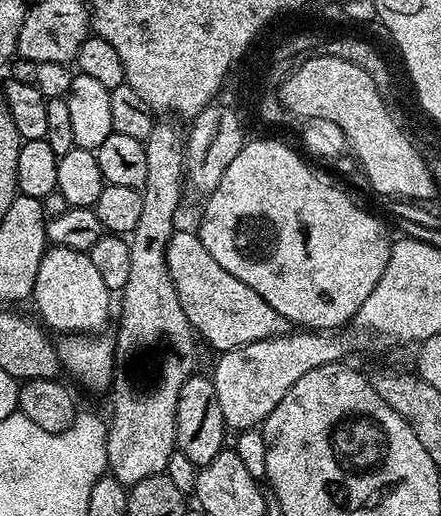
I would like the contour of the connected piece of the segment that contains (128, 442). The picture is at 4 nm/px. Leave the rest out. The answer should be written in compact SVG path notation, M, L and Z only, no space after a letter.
M159 120L154 123L149 132L145 143L145 184L141 191L141 216L137 220L137 228L133 228L133 232L129 236L129 280L125 280L125 288L121 291L123 298L123 311L119 314L119 331L113 334L113 345L115 348L115 377L113 379L113 389L110 391L111 397L111 422L107 426L107 468L110 477L117 479L122 486L128 488L136 486L141 480L145 480L145 476L153 476L154 474L164 473L169 464L170 457L173 456L177 447L175 445L175 433L177 432L177 396L181 392L181 384L188 376L196 373L195 366L195 338L189 320L185 316L185 312L181 308L181 300L177 296L177 288L173 284L173 280L169 276L169 268L167 267L167 245L172 234L177 229L175 223L175 213L179 210L179 184L184 183L184 145L185 140L179 130L174 126L174 121Z

